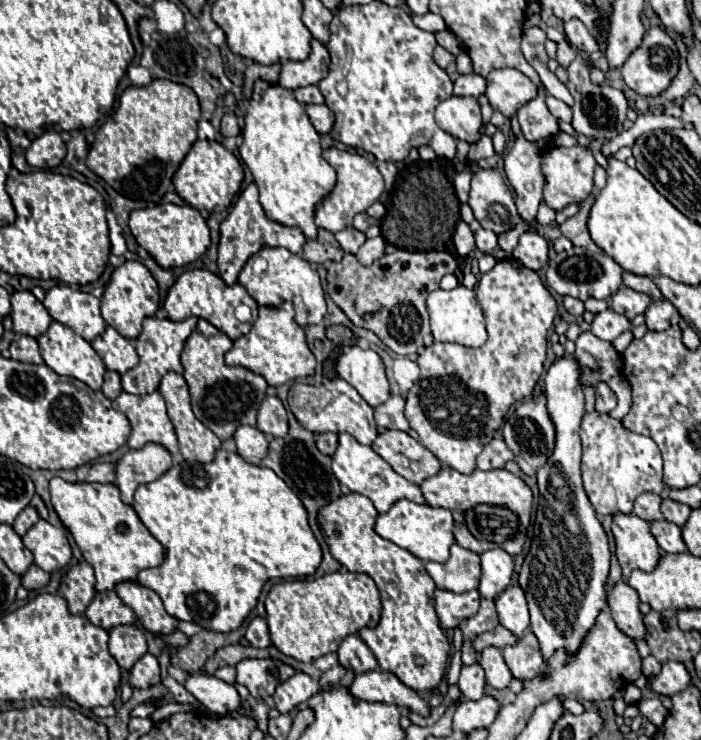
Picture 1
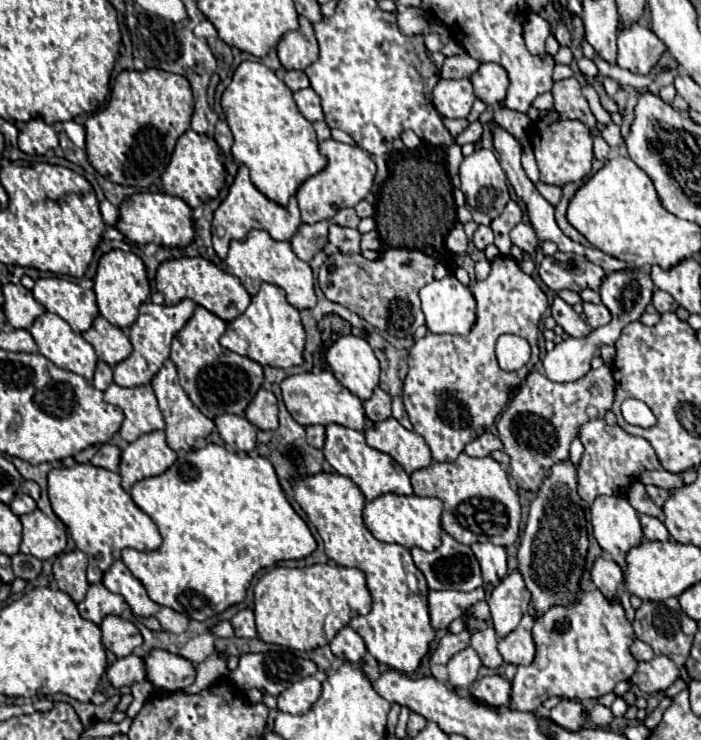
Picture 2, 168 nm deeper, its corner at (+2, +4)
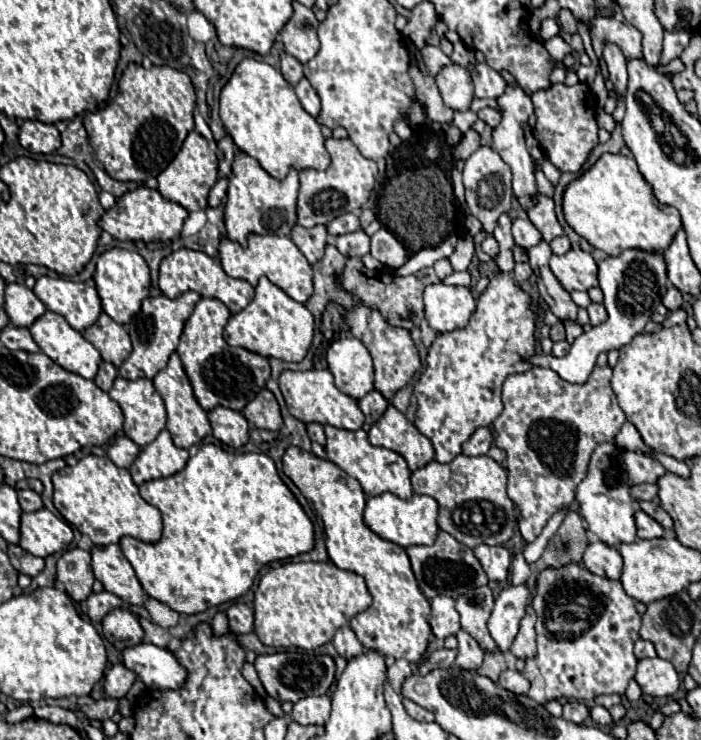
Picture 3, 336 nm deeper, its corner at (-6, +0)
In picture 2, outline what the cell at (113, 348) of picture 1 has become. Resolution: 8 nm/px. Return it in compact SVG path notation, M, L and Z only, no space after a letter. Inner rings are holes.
M97 316L93 326L83 334L83 338L95 348L99 360L105 360L109 366L115 366L131 356L133 346L125 332L113 326L103 316Z

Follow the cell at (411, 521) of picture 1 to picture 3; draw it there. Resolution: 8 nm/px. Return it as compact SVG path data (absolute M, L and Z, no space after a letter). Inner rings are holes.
M387 492L387 494L367 498L363 520L377 536L407 548L413 544L433 544L435 542L435 536L439 532L437 512L439 512L439 506L431 496L413 494L409 500L401 500L399 496Z

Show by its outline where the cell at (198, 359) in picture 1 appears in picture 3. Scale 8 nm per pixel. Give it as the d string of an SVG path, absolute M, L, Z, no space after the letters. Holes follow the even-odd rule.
M201 298L195 304L193 314L187 318L177 354L181 356L183 368L191 380L197 402L203 410L215 406L227 406L231 410L243 410L243 406L265 388L271 368L269 360L261 354L249 352L245 348L233 348L223 340L223 328L229 320L229 308L217 298Z

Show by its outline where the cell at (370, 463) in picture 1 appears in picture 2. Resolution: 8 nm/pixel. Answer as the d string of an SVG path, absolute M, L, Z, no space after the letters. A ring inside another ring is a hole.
M329 424L327 426L327 438L325 438L325 446L323 446L323 454L325 460L341 474L351 478L359 490L363 492L363 496L367 500L375 500L383 494L403 494L403 496L411 496L413 494L413 486L409 476L405 474L405 470L387 454L367 446L363 432L339 426L339 424Z

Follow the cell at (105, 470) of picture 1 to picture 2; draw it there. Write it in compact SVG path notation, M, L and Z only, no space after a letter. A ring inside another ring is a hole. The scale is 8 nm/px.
M103 444L99 448L99 452L91 458L91 464L97 466L97 468L105 468L105 470L111 470L111 472L117 472L119 468L119 448L113 446L113 444Z

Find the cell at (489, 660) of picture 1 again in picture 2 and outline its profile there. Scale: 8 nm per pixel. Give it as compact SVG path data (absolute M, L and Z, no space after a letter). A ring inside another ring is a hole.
M469 620L467 628L469 630L479 630L479 632L473 634L471 646L477 652L477 656L481 658L483 666L499 668L503 664L503 658L501 658L501 654L497 650L497 634L495 634L495 630L489 624L479 622L479 620Z

